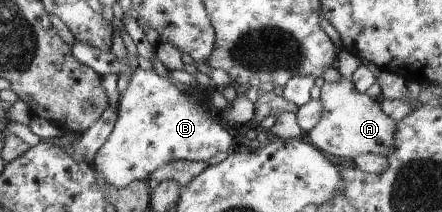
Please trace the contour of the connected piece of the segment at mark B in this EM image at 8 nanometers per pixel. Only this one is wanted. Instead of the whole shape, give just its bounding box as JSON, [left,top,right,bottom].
[71,41,236,187]

